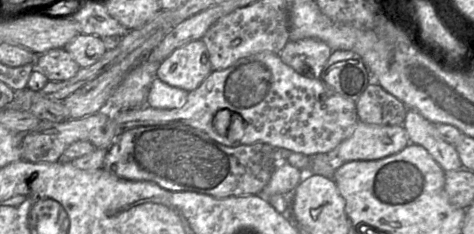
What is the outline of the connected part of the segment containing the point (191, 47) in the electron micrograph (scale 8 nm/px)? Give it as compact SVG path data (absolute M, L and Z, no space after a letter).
M192 41L165 58L157 70L157 78L187 92L194 91L213 71L204 42Z

